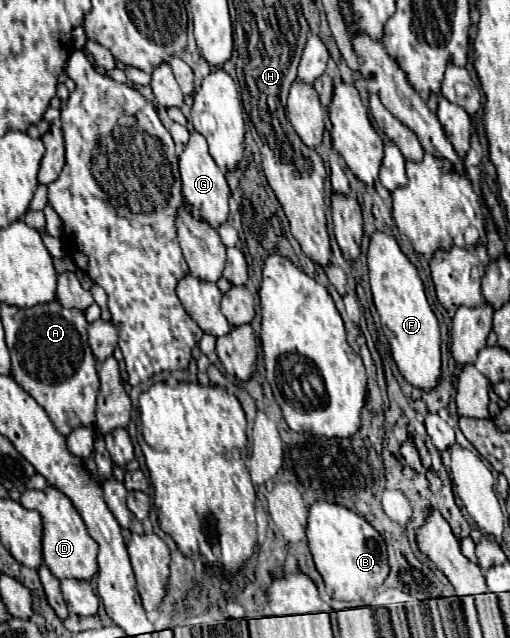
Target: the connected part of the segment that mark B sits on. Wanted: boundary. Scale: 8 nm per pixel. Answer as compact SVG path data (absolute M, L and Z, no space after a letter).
M315 502L309 510L307 542L315 566L323 576L325 590L335 600L363 600L367 590L379 588L389 574L387 548L381 534L365 518L357 516L345 506Z

